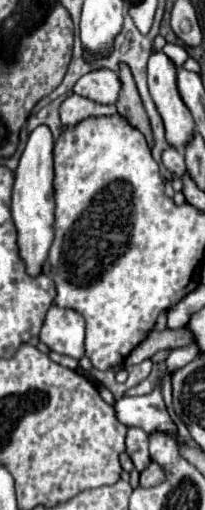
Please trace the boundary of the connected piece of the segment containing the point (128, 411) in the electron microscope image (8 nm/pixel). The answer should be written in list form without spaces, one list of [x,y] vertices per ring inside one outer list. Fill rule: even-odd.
[[[160,385],[150,395],[144,397],[122,397],[116,401],[116,417],[122,421],[126,427],[140,427],[148,435],[154,431],[166,431],[168,435],[174,435],[178,441],[178,427],[172,421],[166,403],[160,393]]]

